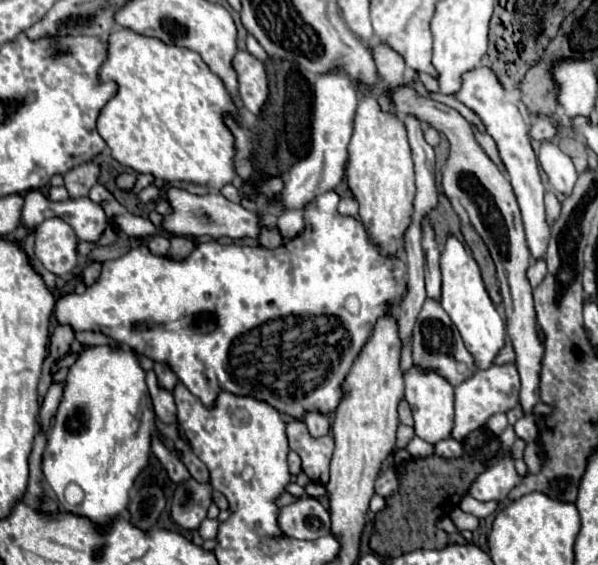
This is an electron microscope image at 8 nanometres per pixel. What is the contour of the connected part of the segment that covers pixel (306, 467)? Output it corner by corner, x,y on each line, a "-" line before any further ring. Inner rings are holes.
291,420
287,424
287,438
291,450
295,450
303,462
303,472
315,484
327,484
329,460
333,454
333,438
311,438
307,426
301,420

